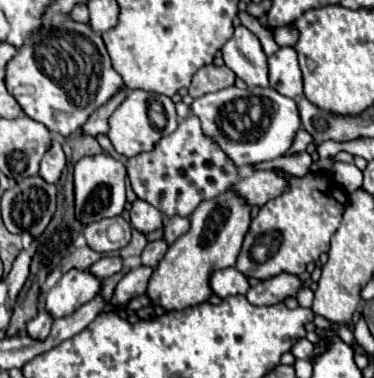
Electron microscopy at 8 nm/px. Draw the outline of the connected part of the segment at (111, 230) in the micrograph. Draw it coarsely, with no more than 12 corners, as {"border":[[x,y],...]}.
{"border":[[119,215],[83,229],[99,253],[119,251],[131,225]]}

